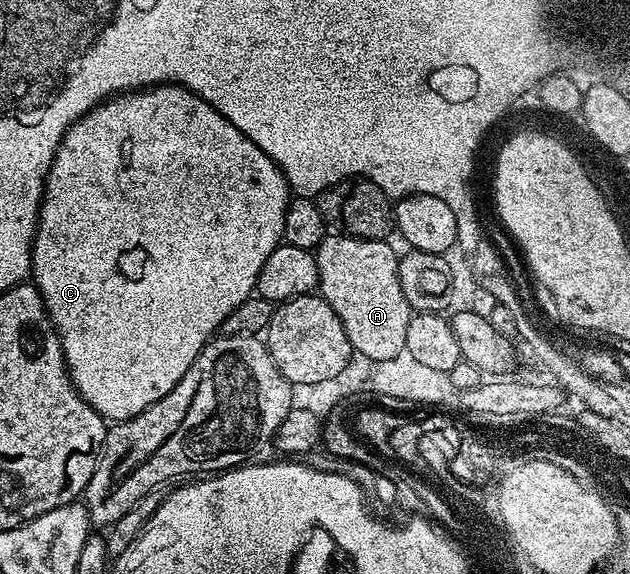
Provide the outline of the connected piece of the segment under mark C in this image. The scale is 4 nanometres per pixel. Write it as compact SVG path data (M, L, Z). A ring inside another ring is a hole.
M159 84L109 97L66 129L46 175L46 189L42 192L42 205L38 211L38 229L34 232L34 245L30 251L30 276L60 338L73 388L92 410L102 415L103 420L127 420L148 410L152 402L160 402L160 398L188 374L188 366L196 362L200 350L221 329L228 314L257 289L260 266L264 266L268 254L283 243L284 214L291 199L286 175L278 169L276 162L272 162L252 138L236 130L224 114L180 84Z

